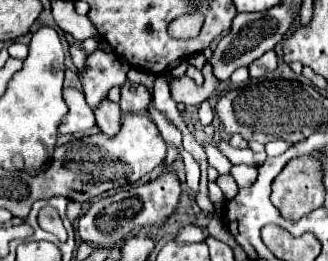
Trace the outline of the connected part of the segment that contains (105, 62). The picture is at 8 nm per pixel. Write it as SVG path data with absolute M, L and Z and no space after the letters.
M103 51L91 53L87 59L87 65L89 65L89 71L79 77L81 77L83 93L89 101L89 107L95 109L97 103L101 103L103 97L107 97L111 87L121 85L127 79L131 65L125 59L117 57L115 53L103 53Z

